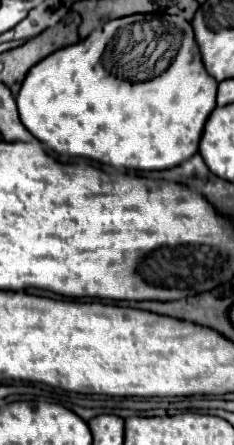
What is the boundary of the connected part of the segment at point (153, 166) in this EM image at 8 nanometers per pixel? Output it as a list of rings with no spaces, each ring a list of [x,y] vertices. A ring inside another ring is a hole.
[[[184,19],[176,21],[176,25],[184,29],[184,45],[180,45],[176,61],[172,61],[172,65],[168,65],[168,69],[164,69],[160,77],[152,77],[152,81],[140,81],[140,85],[128,85],[128,81],[112,77],[112,73],[108,73],[108,69],[100,65],[100,53],[104,53],[104,45],[108,45],[108,33],[112,33],[112,25],[94,29],[80,43],[62,47],[36,63],[28,71],[16,99],[24,127],[54,153],[88,157],[114,167],[156,171],[176,167],[190,159],[194,153],[198,153],[204,123],[216,107],[218,83],[202,63],[190,23]]]

